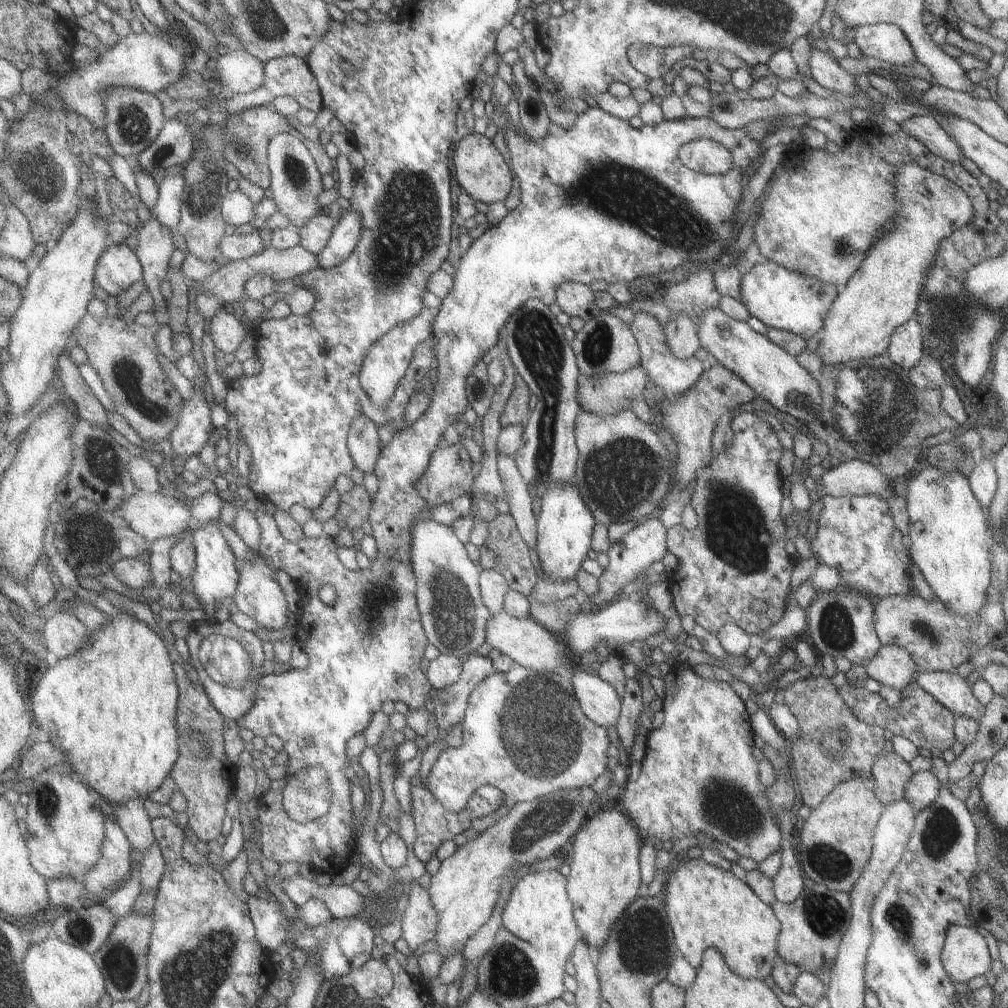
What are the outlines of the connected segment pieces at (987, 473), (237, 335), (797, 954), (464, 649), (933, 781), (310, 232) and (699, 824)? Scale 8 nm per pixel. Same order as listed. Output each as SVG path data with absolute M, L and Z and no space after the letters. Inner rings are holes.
M983 458L980 462L976 462L967 479L976 500L979 500L986 510L997 491L997 474L992 459Z
M229 308L221 310L211 321L209 334L215 346L224 353L236 353L248 338L247 326Z
M806 882L802 894L791 903L776 899L771 904L781 924L777 953L786 962L799 966L801 971L815 975L823 965L832 963L851 919L851 898L844 891L833 891L826 886Z
M438 521L418 522L414 529L414 540L413 563L419 578L419 607L429 639L442 654L459 657L472 655L486 640L486 627L491 612L483 603L479 589L480 572L466 551L466 541L456 536L454 528Z
M919 771L908 781L903 796L920 812L936 800L941 788L942 783L932 771Z
M317 214L302 229L298 242L310 252L319 255L328 246L337 227L337 220L330 214Z
M678 664L675 669L665 678L666 684L666 696L664 698L663 706L661 707L662 714L664 714L664 722L660 728L650 730L647 734L645 742L645 756L641 766L640 776L634 781L628 780L622 792L622 808L624 808L624 814L632 820L636 828L639 830L640 838L654 838L654 840L660 845L667 840L674 842L678 838L684 838L685 836L694 836L696 832L702 832L704 836L710 841L724 842L728 844L732 850L735 850L739 856L746 856L752 858L752 860L763 861L773 852L780 849L780 842L782 840L780 827L778 826L771 808L769 805L769 798L765 793L765 786L762 784L759 775L759 762L754 759L752 755L753 746L753 728L751 725L751 716L746 711L746 705L744 701L740 699L740 696L732 689L731 684L726 681L718 680L706 680L696 674L694 668L688 664Z

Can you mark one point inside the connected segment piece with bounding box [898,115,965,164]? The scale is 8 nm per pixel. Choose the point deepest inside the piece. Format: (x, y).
(925, 128)

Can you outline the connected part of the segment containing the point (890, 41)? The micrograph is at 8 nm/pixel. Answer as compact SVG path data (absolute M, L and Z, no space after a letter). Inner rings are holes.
M870 23L854 27L849 31L850 40L856 42L865 56L880 58L888 64L916 64L915 52L895 24Z

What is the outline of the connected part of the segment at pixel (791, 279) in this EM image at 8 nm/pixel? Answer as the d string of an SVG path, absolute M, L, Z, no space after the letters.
M761 259L741 278L739 299L751 316L760 322L780 330L790 330L808 340L822 328L825 316L839 291L836 285L791 271L774 261Z

